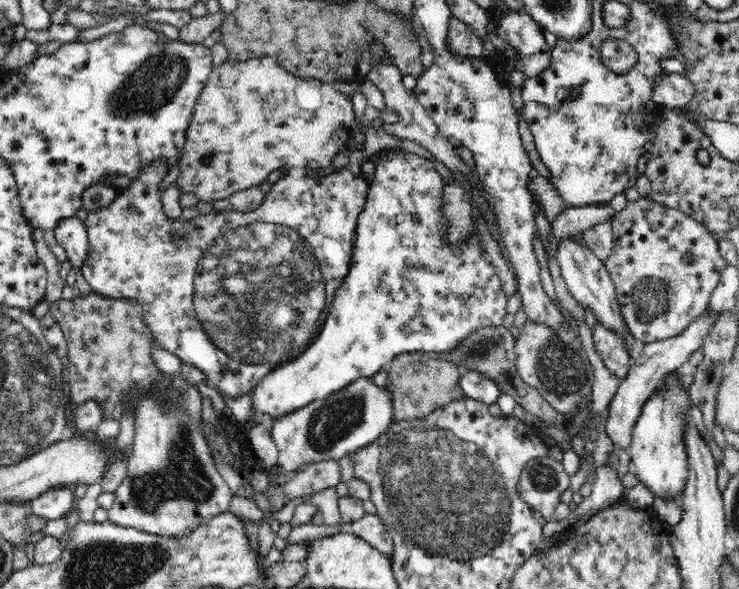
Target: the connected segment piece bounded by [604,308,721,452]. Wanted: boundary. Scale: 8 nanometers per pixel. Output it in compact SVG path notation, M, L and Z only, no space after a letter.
M704 310L698 318L692 320L690 324L679 335L659 340L656 342L645 343L642 351L632 359L632 365L628 374L621 380L617 388L616 396L606 408L605 431L608 438L612 440L616 450L622 449L628 452L631 445L631 436L634 426L640 417L644 403L655 391L656 386L660 386L665 379L675 376L678 378L676 370L688 362L690 355L696 352L703 345L704 337L709 333L713 322L721 312L709 312Z

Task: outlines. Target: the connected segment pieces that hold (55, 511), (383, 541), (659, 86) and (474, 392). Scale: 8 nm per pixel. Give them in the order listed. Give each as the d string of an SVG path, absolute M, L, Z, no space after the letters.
M58 487L48 490L47 493L40 494L39 497L28 502L27 506L31 514L43 517L47 521L67 516L74 510L75 502L74 489Z
M366 513L360 520L348 524L347 530L363 538L376 550L381 550L390 557L393 552L393 538L386 530L384 523L377 514Z
M665 73L654 80L652 101L666 108L686 107L692 100L694 85L684 74Z
M466 369L464 374L459 376L458 385L467 398L484 402L487 405L496 403L502 393L496 382L474 369Z

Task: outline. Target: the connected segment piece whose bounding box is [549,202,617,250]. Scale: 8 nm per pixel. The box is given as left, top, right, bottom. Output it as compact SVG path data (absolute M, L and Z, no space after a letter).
M610 202L598 206L584 206L581 208L566 208L557 220L550 224L549 240L551 248L557 249L557 242L561 238L575 236L579 232L584 232L596 224L611 222L617 216Z

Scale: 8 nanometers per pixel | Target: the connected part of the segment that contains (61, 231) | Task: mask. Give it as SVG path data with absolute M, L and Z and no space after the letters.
M77 217L62 218L54 229L55 239L64 248L72 268L80 270L88 254L88 231Z

